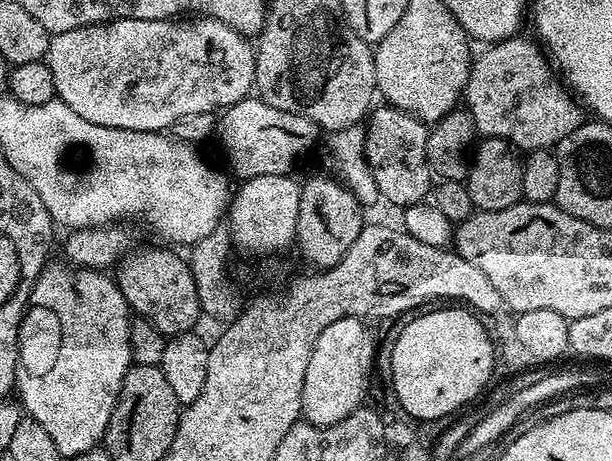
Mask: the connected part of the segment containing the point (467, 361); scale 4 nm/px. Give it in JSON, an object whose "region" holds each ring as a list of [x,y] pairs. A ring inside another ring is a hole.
{"region":[[[433,307],[425,312],[402,327],[389,357],[389,369],[393,372],[393,393],[398,403],[421,421],[437,421],[463,408],[484,391],[485,384],[493,377],[494,342],[487,325],[481,322],[484,320],[468,308]]]}

